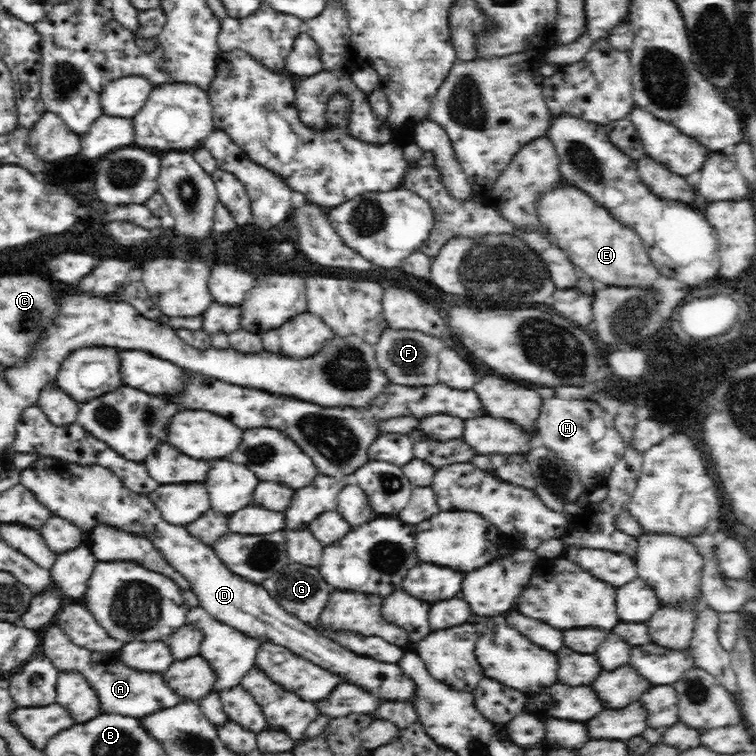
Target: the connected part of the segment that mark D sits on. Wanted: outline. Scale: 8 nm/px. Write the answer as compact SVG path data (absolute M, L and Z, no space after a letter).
M44 456L21 471L21 483L37 496L52 515L73 522L86 533L96 524L109 524L126 532L149 536L169 563L190 581L191 591L198 597L199 607L214 616L214 619L220 620L220 623L260 641L282 645L326 671L344 677L346 683L360 684L385 700L411 702L414 698L414 682L402 673L400 666L359 656L325 638L311 624L301 622L296 615L286 612L261 582L249 581L234 574L213 548L192 536L185 526L166 522L146 494L128 490L109 468L99 464L74 464Z

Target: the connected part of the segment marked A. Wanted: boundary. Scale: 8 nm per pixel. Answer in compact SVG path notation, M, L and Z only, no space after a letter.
M55 622L44 632L41 648L44 655L48 656L58 671L78 671L86 676L88 683L96 691L103 712L116 712L122 716L138 718L153 715L154 712L172 708L182 704L185 700L181 694L169 687L165 674L146 672L128 667L120 652L100 652L78 646L62 631L62 627Z

